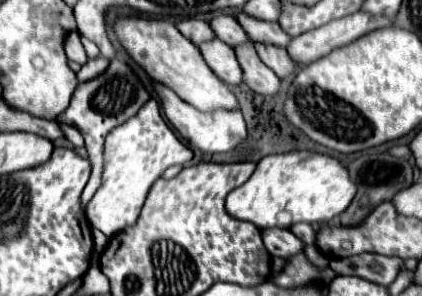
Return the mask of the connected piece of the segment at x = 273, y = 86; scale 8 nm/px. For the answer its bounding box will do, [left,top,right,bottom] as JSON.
[234,45,280,97]

